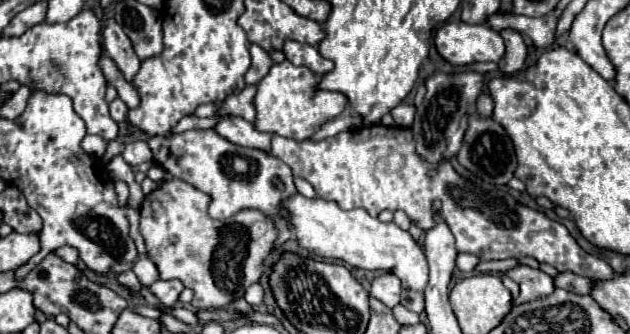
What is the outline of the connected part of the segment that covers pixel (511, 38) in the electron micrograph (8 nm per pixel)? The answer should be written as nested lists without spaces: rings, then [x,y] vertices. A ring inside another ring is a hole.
[[[501,31],[501,37],[505,39],[505,55],[499,61],[501,73],[517,73],[521,71],[525,57],[527,57],[527,45],[523,43],[521,35],[517,31]]]

